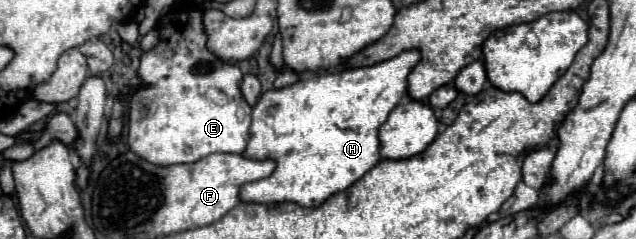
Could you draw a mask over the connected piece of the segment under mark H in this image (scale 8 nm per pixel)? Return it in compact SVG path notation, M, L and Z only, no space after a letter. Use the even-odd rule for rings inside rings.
M414 49L414 51L404 51L372 67L306 73L294 85L266 91L258 99L256 107L252 109L250 141L242 155L246 159L256 159L256 161L272 159L276 163L276 169L266 179L242 185L240 201L244 203L288 201L288 203L298 203L300 207L318 207L318 203L324 203L330 195L338 191L346 191L346 187L358 181L366 171L370 171L380 161L378 129L388 119L390 111L398 105L400 97L406 95L406 77L418 61L420 61L420 53Z

